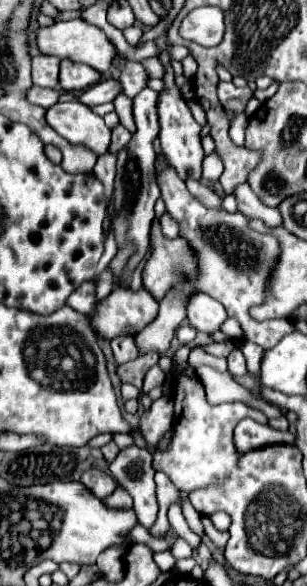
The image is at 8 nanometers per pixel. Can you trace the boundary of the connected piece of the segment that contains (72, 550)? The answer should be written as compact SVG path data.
M53 482L43 486L29 486L19 490L19 494L39 496L43 502L57 506L63 512L63 526L57 532L57 542L39 554L39 560L51 558L53 562L75 562L75 564L95 564L97 556L109 546L127 544L129 532L137 526L137 514L133 508L111 508L99 500L81 482Z

